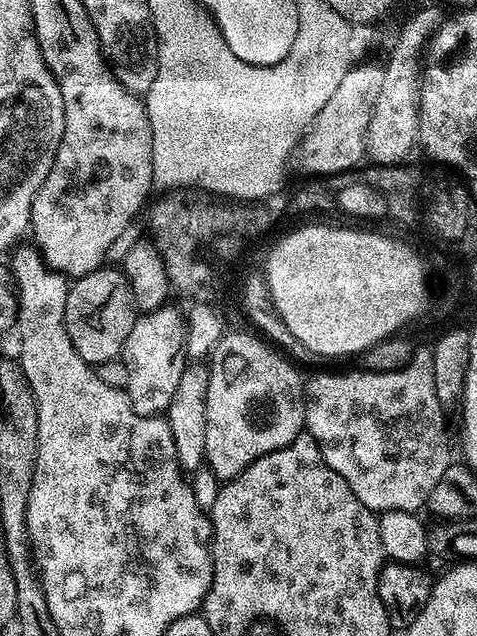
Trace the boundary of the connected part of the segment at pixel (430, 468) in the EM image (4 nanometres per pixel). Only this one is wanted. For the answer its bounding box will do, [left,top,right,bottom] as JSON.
[305,346,452,514]

